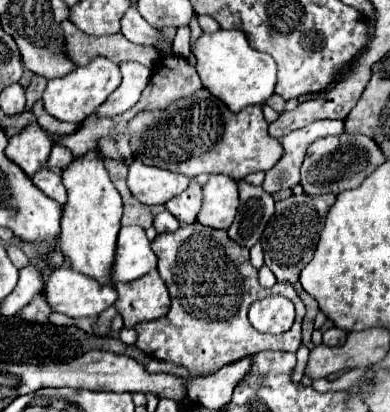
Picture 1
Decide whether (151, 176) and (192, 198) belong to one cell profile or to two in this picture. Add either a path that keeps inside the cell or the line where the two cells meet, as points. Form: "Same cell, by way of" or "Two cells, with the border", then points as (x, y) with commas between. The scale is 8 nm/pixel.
Two cells, with the border (164, 205), (169, 199), (179, 196), (182, 192), (184, 192), (185, 189), (188, 189), (191, 179)

